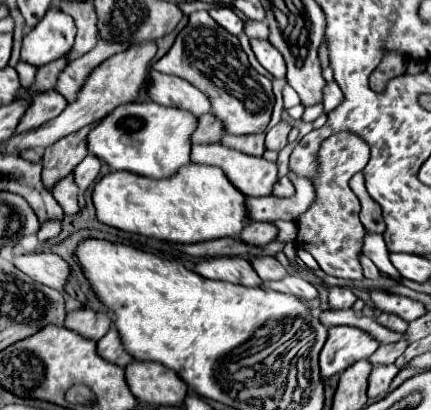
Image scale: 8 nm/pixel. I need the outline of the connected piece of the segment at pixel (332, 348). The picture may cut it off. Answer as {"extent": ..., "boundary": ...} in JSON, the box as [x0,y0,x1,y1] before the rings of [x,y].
{"extent":[320,325,380,379],"boundary":[[[338,325],[328,329],[326,345],[320,351],[322,377],[328,379],[330,375],[346,371],[352,363],[368,359],[378,349],[378,345],[380,343],[374,337],[358,327]]]}

